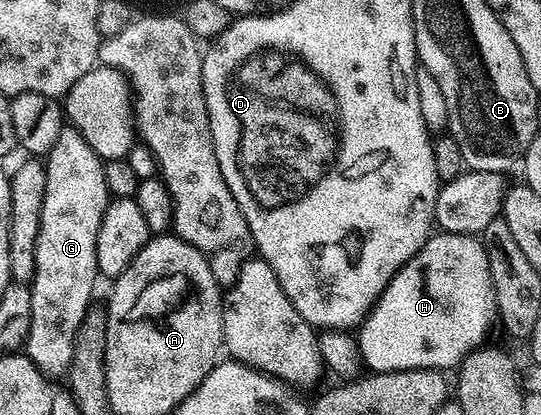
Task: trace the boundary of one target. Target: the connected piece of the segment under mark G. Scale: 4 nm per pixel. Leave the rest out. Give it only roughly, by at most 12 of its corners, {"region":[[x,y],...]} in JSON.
{"region":[[72,124],[47,188],[23,350],[73,365],[94,301],[105,162]]}

